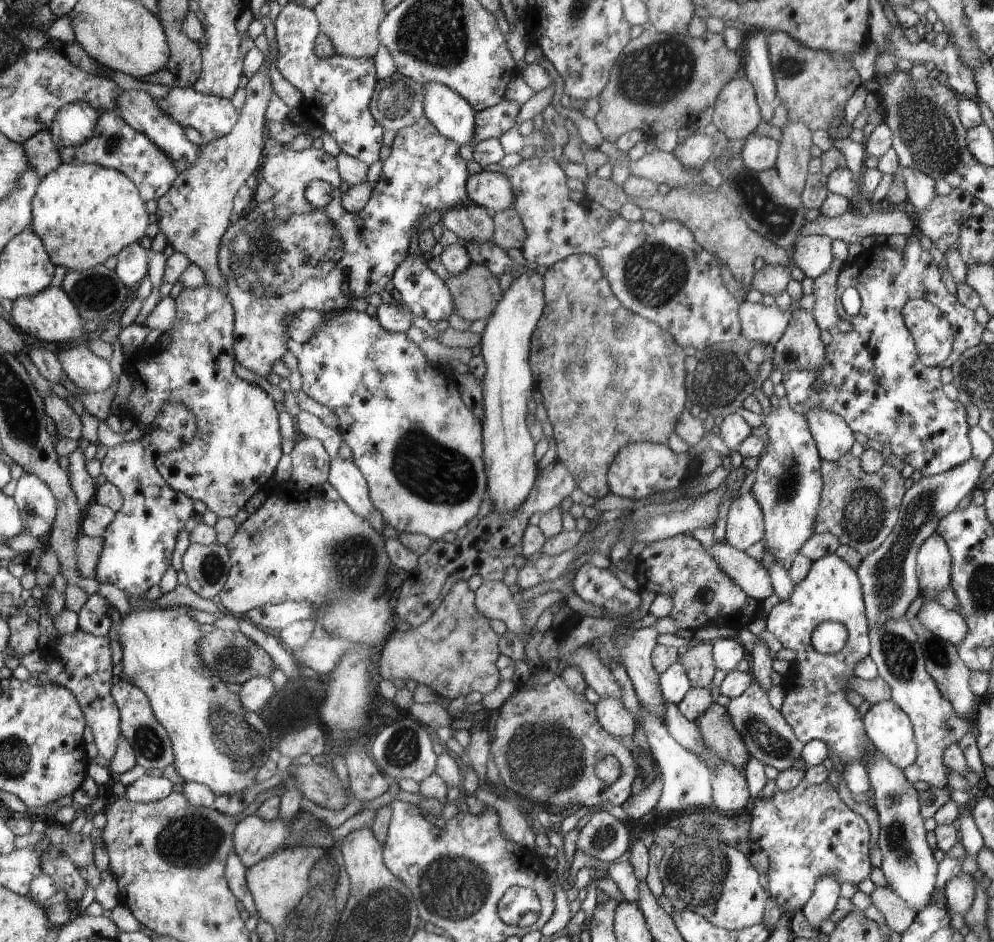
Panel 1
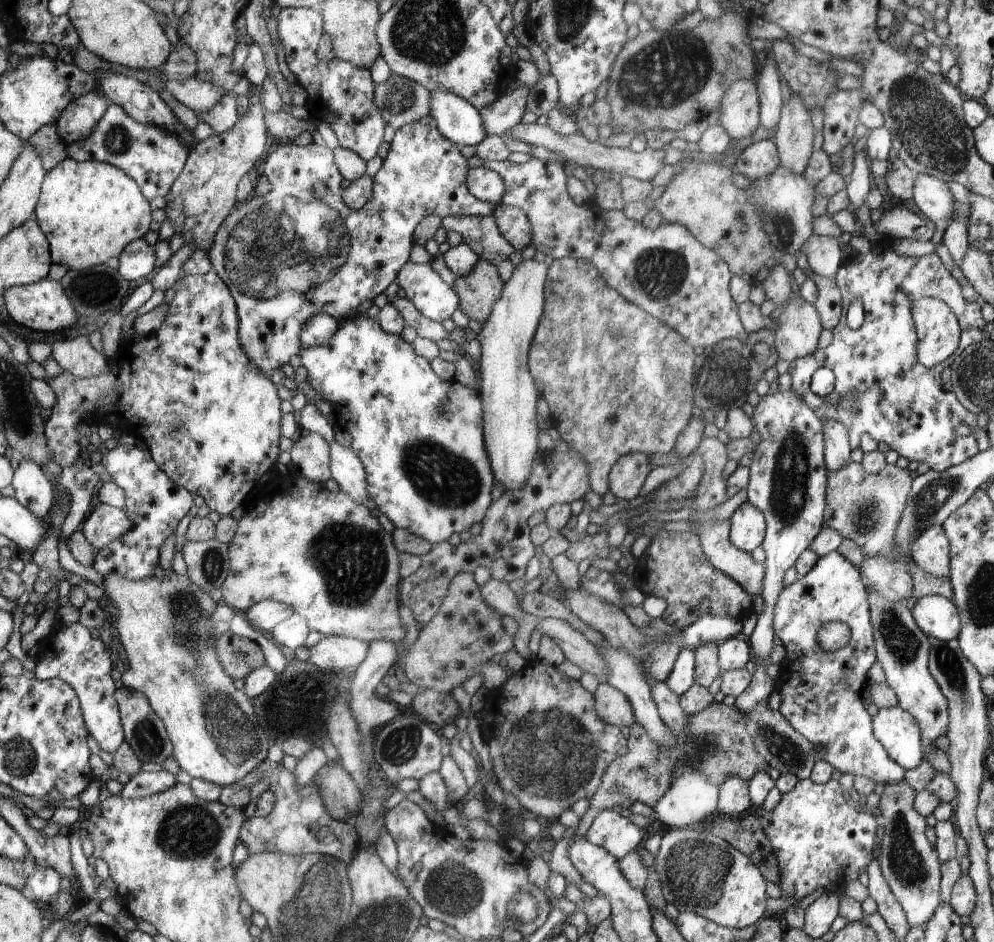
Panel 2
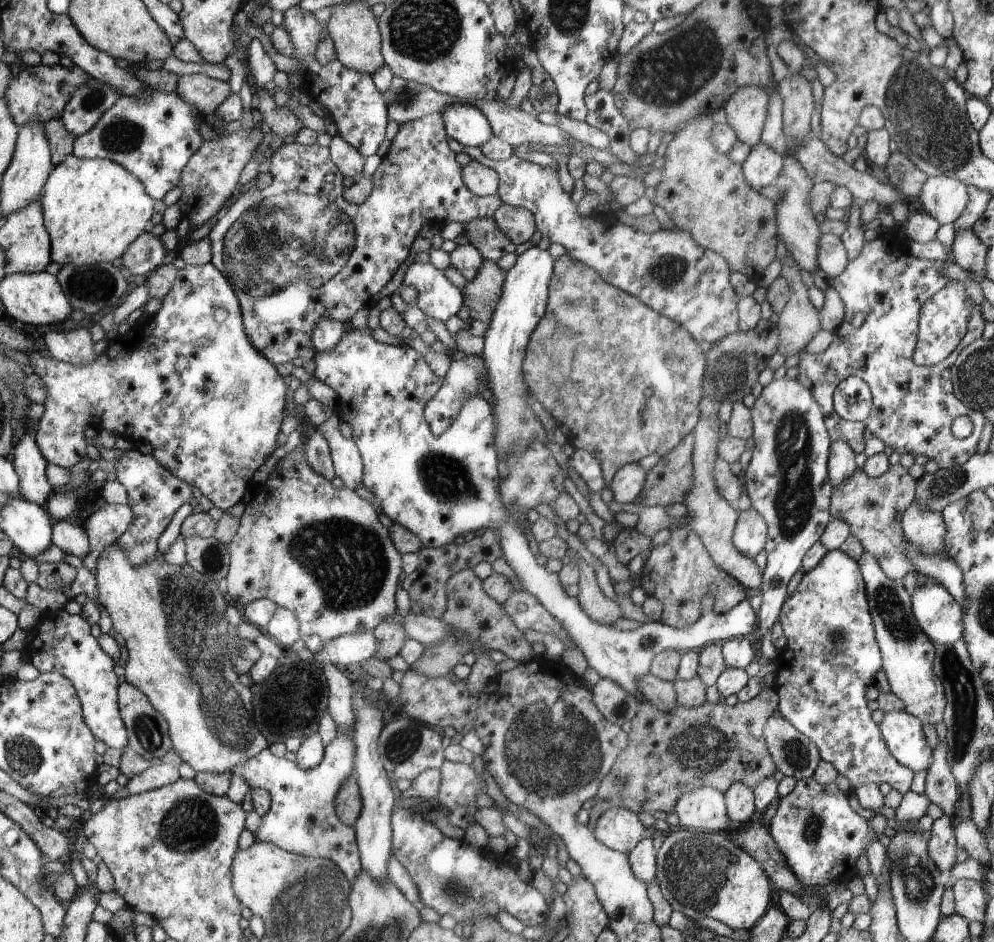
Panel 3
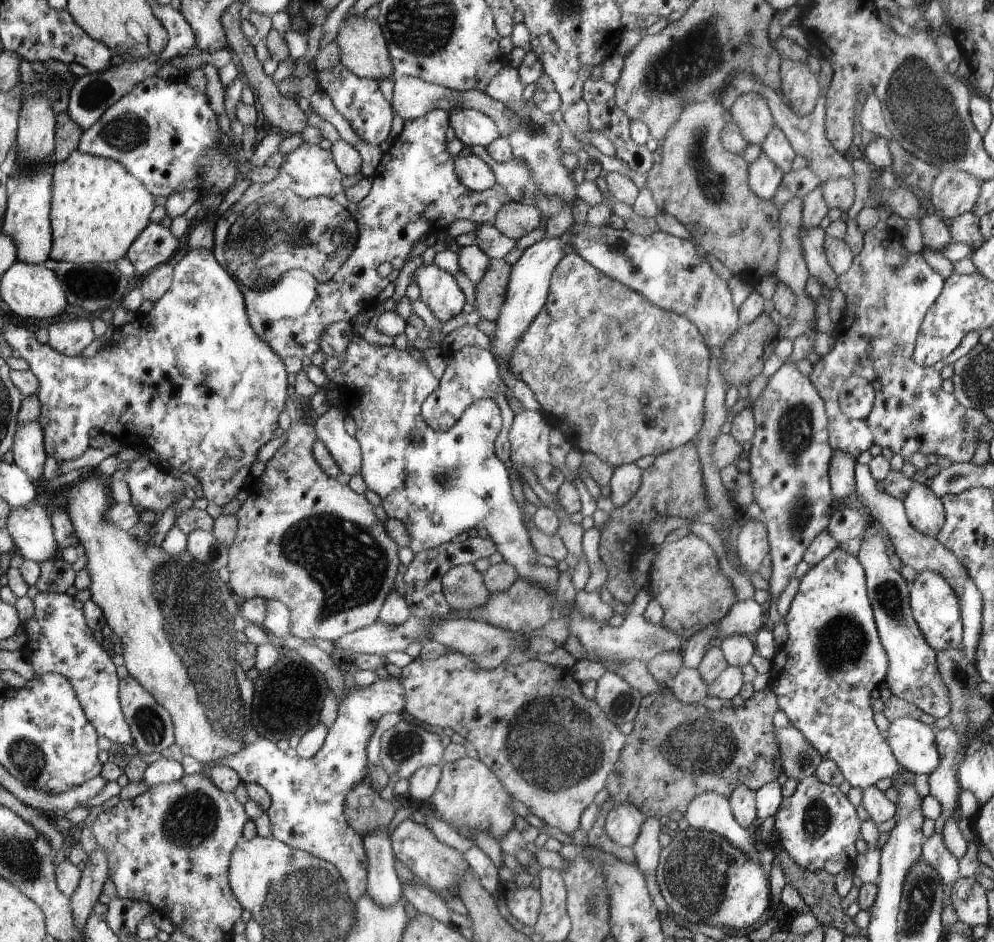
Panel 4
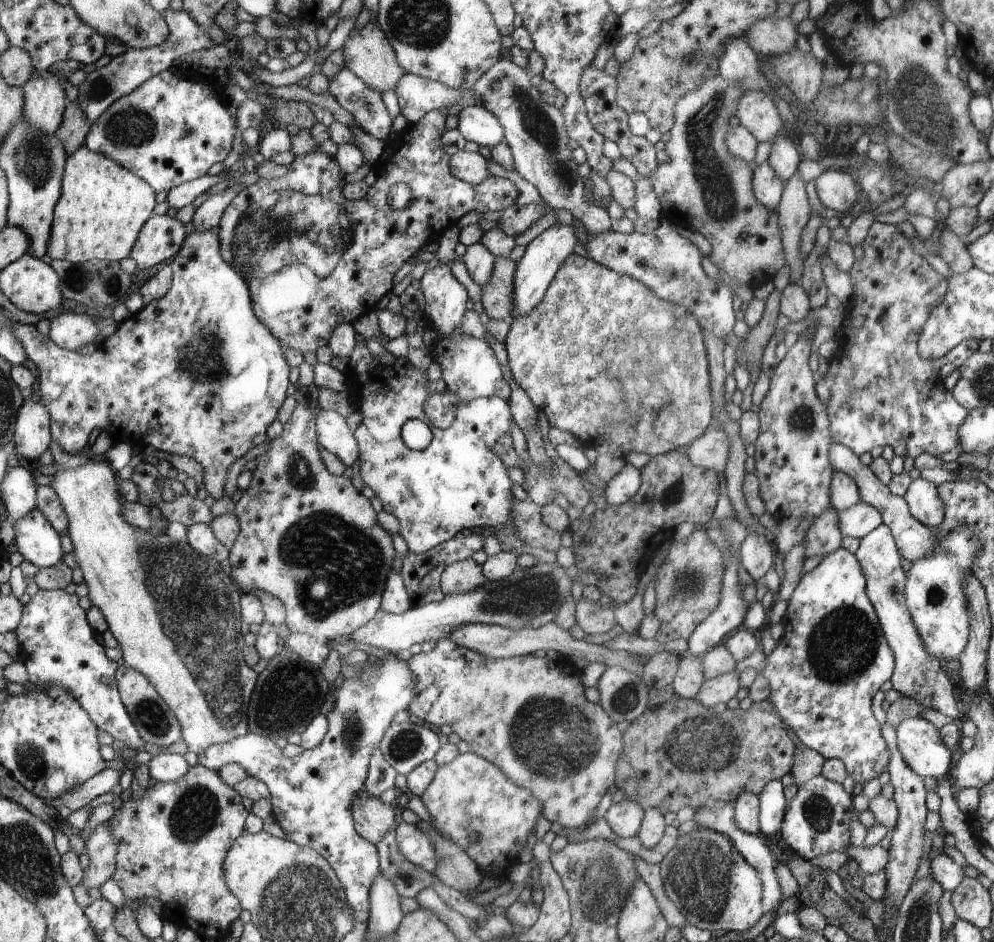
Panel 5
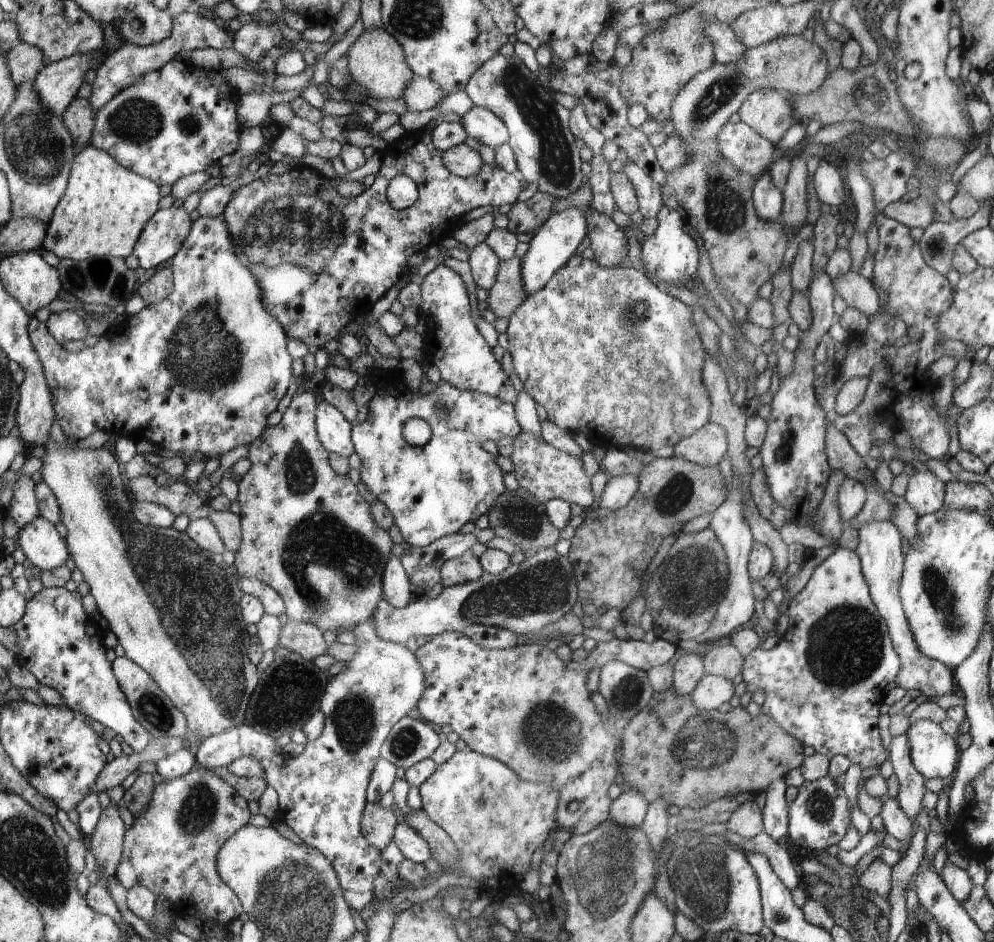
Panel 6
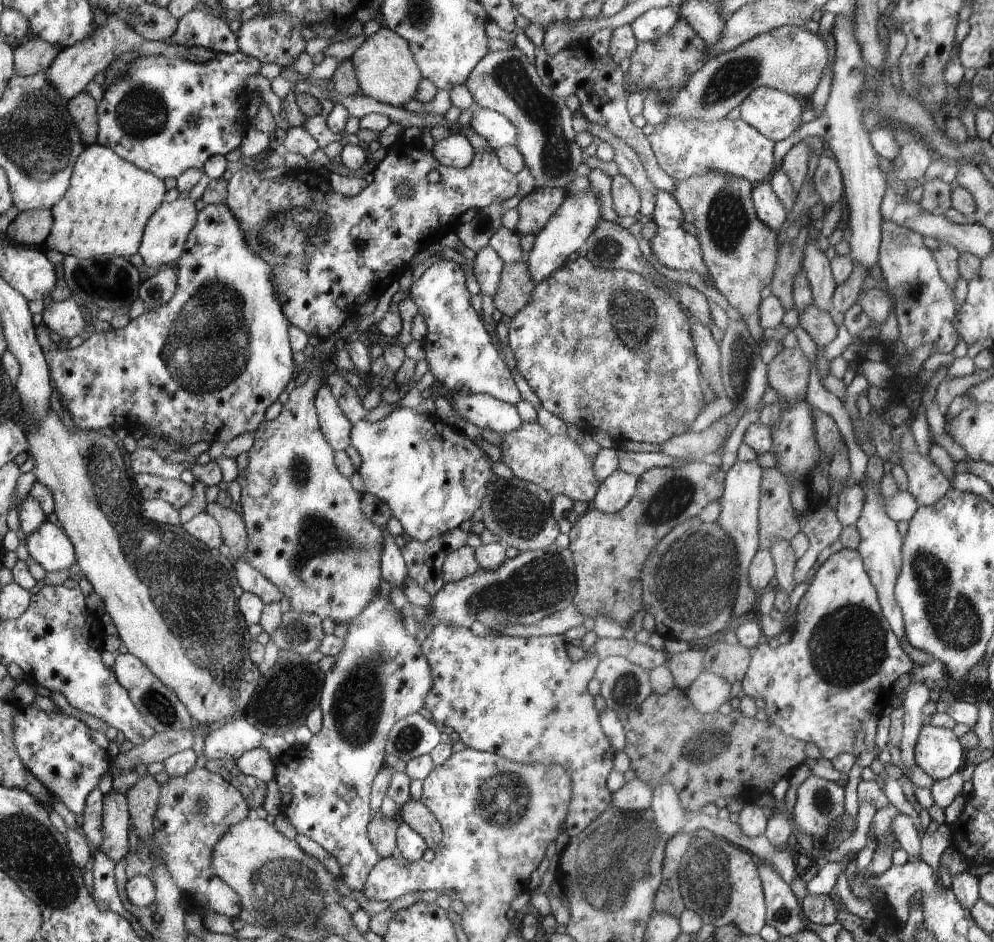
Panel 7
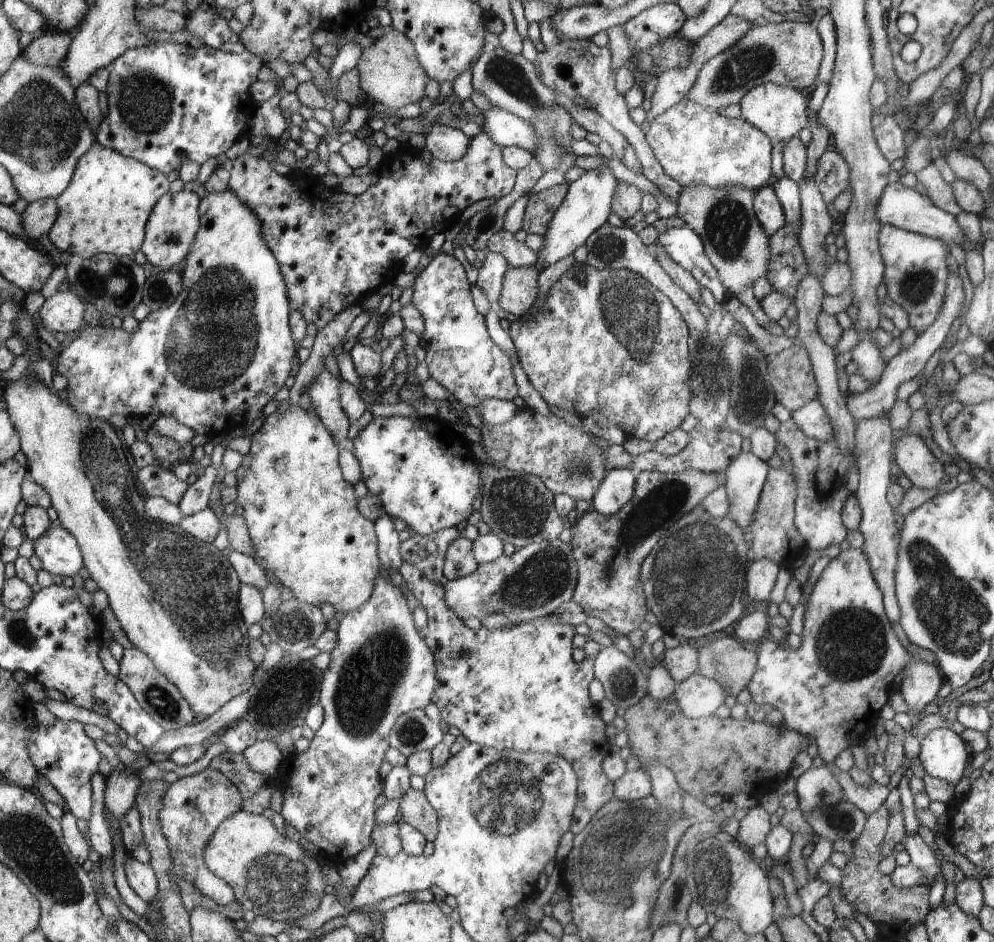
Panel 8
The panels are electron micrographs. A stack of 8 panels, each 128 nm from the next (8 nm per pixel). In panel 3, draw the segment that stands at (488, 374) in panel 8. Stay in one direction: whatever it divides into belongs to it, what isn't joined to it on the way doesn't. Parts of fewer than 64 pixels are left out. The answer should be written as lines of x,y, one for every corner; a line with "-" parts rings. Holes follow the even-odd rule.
412,263
408,266
402,280
403,286
414,286
418,292
416,306
428,317
446,322
465,304
460,292
442,270
432,263
-
466,355
464,360
451,362
449,371
443,379
445,383
441,384
440,390
426,403
423,410
426,423
436,434
442,434
458,416
463,402
471,396
478,395
480,384
487,383
487,366
481,356

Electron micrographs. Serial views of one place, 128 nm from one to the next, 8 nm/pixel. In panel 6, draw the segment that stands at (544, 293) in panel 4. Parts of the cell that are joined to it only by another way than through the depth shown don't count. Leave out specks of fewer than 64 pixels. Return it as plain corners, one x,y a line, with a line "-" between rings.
568,207
562,212
559,211
533,234
529,241
529,249
521,258
523,287
528,297
534,295
535,292
542,291
554,273
575,254
587,234
587,213
583,210
584,207

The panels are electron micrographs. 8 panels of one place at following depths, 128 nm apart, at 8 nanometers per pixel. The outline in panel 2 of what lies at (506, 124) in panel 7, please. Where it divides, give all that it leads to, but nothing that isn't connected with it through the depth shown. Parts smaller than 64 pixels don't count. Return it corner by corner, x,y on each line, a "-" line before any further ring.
437,88
431,92
429,115
435,119
439,131
454,144
476,146
488,136
479,109
471,101
464,100
463,97
448,89

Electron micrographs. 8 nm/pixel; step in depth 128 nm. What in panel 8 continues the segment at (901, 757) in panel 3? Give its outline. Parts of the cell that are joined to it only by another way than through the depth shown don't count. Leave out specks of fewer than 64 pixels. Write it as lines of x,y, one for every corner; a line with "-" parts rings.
951,729
931,730
921,739
918,760
928,775
956,785
973,755
959,734

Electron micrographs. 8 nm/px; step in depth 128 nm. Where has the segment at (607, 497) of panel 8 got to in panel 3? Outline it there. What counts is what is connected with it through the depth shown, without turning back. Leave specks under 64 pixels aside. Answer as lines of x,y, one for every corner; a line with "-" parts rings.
639,463
625,464
619,468
609,483
616,502
632,502
641,494
647,471

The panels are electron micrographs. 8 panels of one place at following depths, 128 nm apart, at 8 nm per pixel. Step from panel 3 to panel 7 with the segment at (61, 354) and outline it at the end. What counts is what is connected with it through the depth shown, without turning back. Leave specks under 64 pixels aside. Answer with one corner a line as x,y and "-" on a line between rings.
72,298
52,302
48,308
44,309
42,316
42,324
52,332
56,332
62,340
70,340
74,336
78,336
86,324
82,310
72,302

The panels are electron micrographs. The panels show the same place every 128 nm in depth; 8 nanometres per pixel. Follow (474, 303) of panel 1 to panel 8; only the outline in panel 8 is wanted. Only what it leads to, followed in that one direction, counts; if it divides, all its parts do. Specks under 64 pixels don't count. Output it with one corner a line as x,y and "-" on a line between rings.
536,266
508,267
503,276
503,289
496,302
502,308
520,318
528,315
536,298
538,298
537,279
540,270

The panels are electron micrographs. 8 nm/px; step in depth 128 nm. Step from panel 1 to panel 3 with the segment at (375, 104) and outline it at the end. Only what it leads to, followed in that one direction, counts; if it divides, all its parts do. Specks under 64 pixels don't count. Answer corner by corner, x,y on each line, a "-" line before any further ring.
394,77
388,90
383,92
383,99
387,104
387,113
389,120
394,120
397,124
413,121
432,113
442,113
443,110
452,103
468,103
478,107
488,116
488,120
494,127
494,134
501,138
514,148
522,143
540,144
546,147
562,144
569,136
558,128
558,125
547,125
538,121
536,116
525,113
518,107
510,108
502,100
494,99
492,101
461,101
453,96
436,92
426,85
416,81
407,81
400,77

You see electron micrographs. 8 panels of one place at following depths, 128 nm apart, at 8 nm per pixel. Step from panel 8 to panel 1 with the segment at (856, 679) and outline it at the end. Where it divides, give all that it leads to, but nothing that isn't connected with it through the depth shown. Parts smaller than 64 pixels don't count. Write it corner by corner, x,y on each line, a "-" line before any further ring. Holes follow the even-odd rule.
832,553
814,561
807,577
795,585
790,596
780,601
765,616
765,630
796,652
797,658
784,678
785,697
779,711
793,728
796,738
806,744
818,739
836,752
841,762
860,761
865,764
876,750
862,726
862,716
846,700
847,682
854,677
854,665
871,650
867,625
866,602
858,573
847,562
-
824,621
842,623
847,630
847,643
842,650
823,655
813,648
812,631
-
842,684
842,686
840,686

